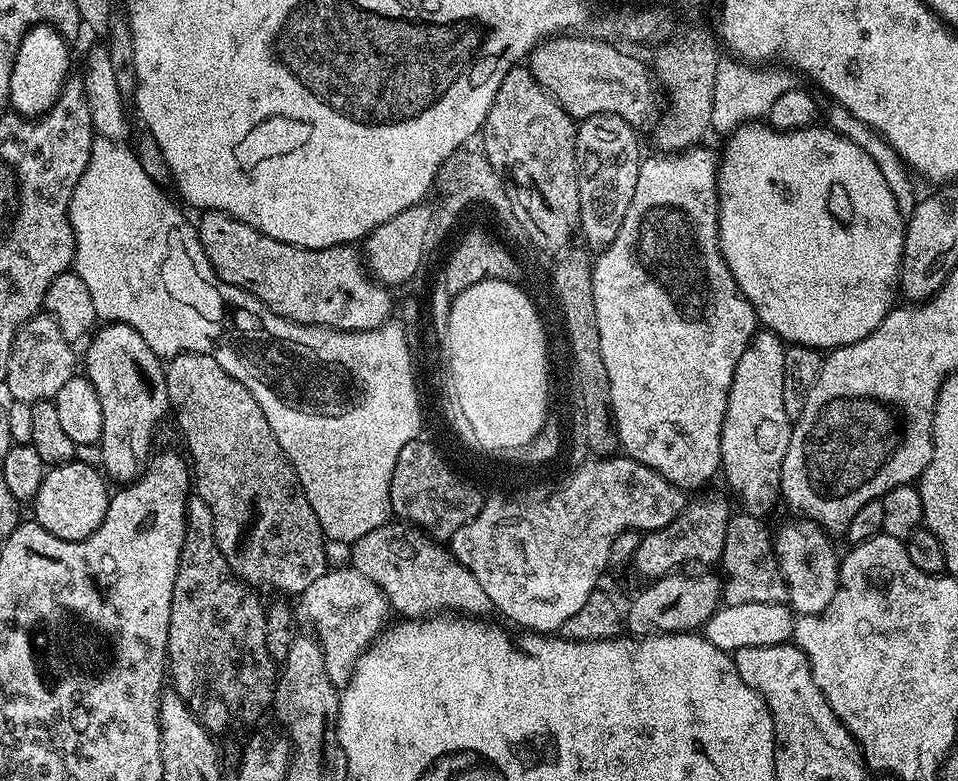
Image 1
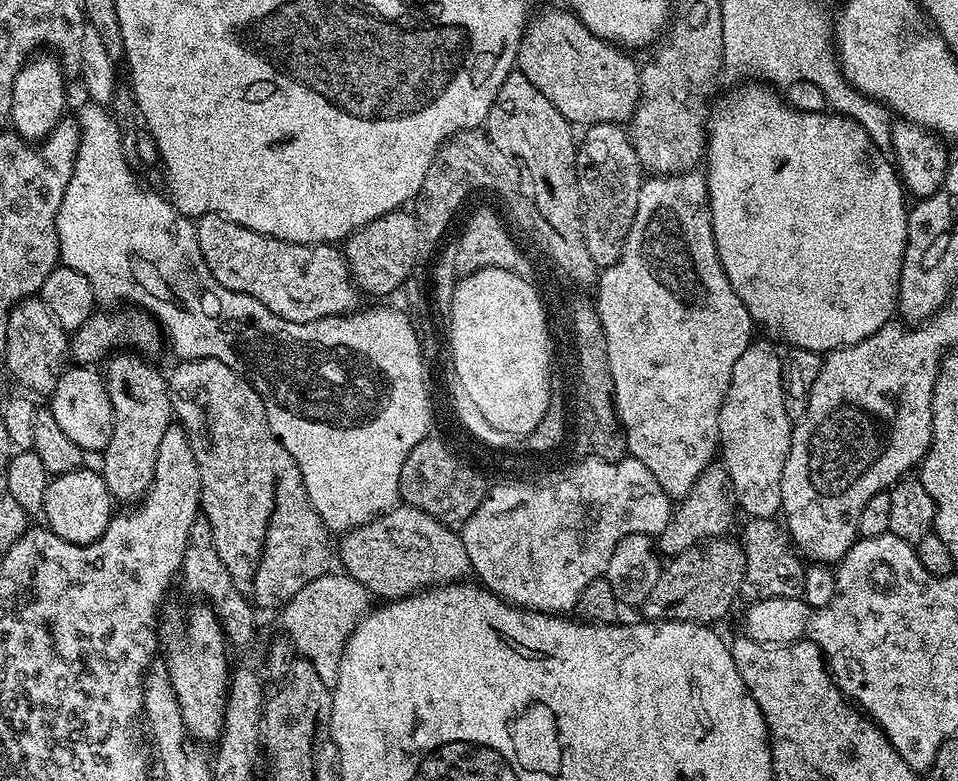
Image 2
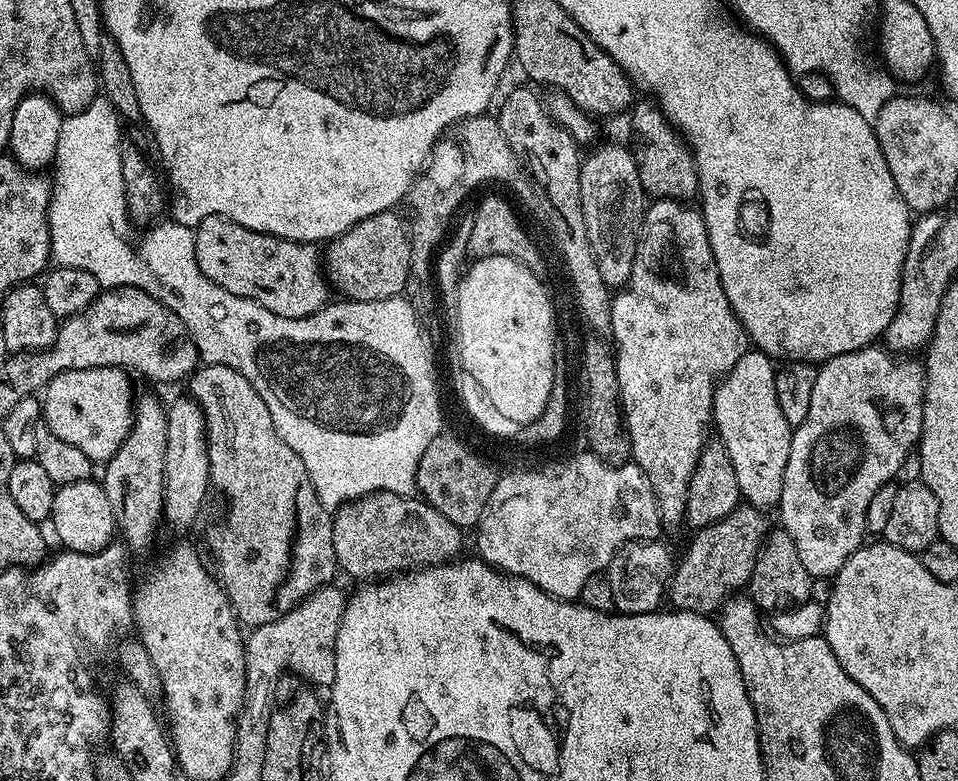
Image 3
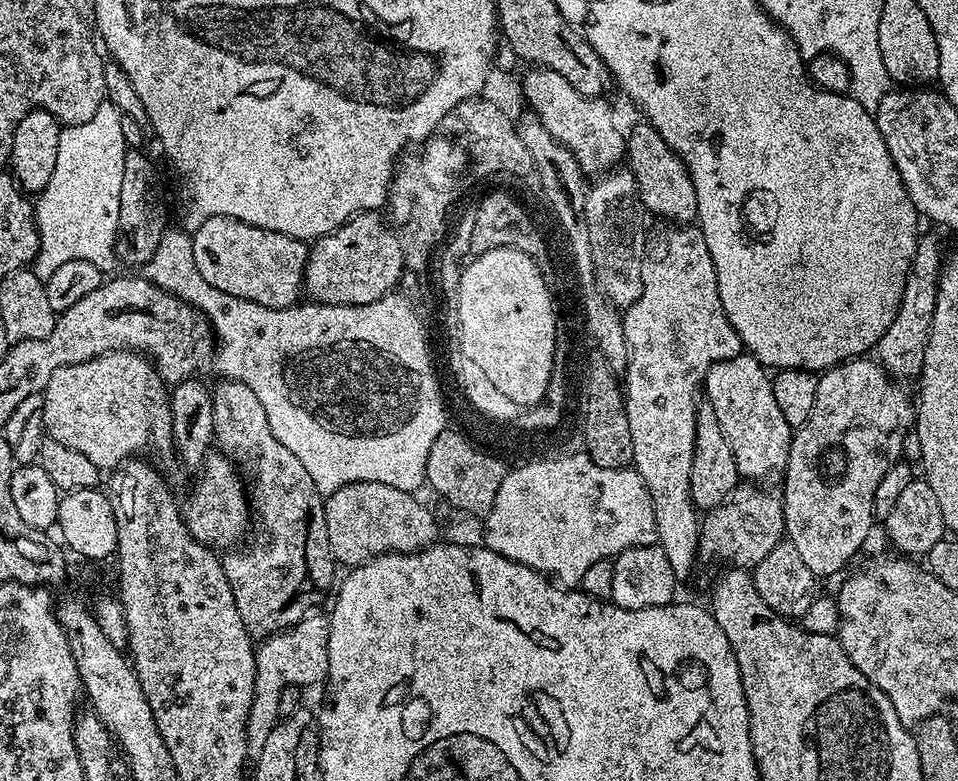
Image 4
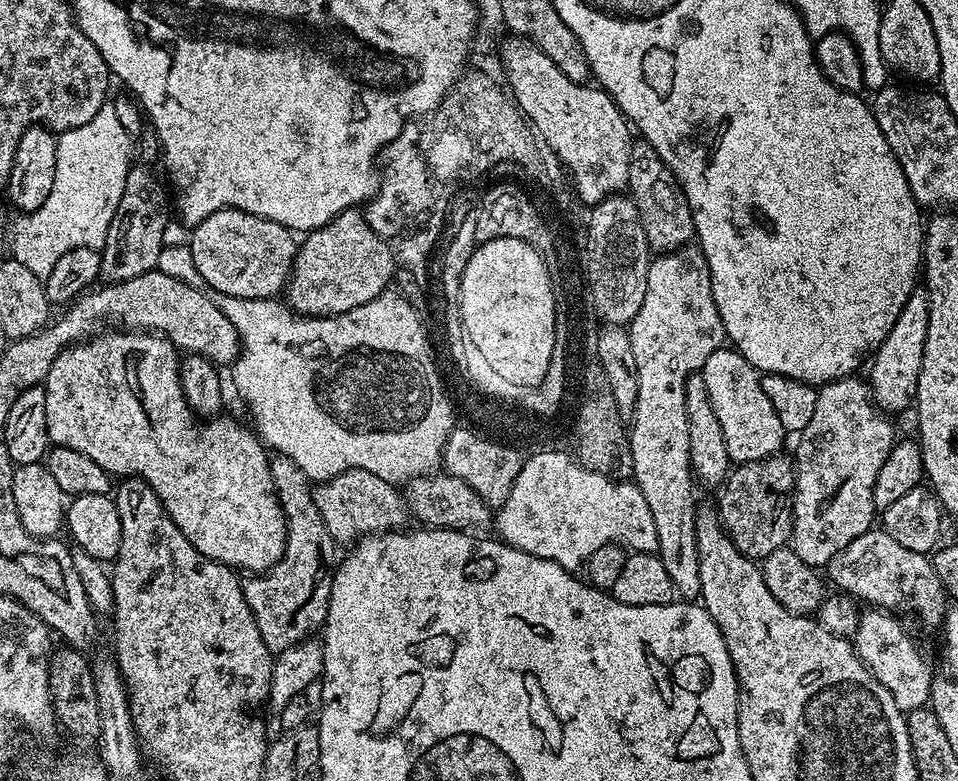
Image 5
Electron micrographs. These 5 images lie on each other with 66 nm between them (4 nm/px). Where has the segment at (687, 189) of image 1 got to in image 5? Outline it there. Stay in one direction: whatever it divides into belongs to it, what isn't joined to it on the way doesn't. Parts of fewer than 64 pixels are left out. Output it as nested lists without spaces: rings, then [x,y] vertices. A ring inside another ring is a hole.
[[[685,246],[678,248],[675,252],[666,252],[657,255],[649,263],[646,298],[642,298],[642,306],[638,310],[638,314],[634,314],[632,323],[627,325],[626,334],[630,338],[630,346],[634,354],[634,366],[638,374],[638,402],[636,403],[634,414],[630,418],[630,431],[628,434],[630,450],[632,451],[631,479],[634,481],[636,487],[640,489],[642,498],[646,498],[646,506],[650,506],[650,514],[654,514],[654,530],[658,530],[658,555],[662,566],[666,566],[666,574],[670,574],[670,582],[672,583],[675,595],[683,598],[685,601],[692,602],[700,594],[700,563],[698,562],[698,542],[696,541],[696,513],[698,511],[698,503],[696,504],[695,498],[692,497],[692,476],[694,477],[694,470],[690,465],[690,430],[686,422],[686,380],[689,376],[699,373],[703,369],[706,358],[710,358],[710,354],[714,354],[714,350],[725,347],[726,344],[722,318],[714,306],[710,270],[708,269],[708,263],[706,262],[704,253],[700,251],[699,247]]]

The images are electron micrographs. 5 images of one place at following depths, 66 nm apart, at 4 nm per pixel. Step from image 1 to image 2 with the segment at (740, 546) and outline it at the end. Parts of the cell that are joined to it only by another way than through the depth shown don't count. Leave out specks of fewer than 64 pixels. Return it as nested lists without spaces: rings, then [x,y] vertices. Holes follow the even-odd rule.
[[[749,519],[744,528],[742,551],[744,554],[744,582],[742,596],[745,601],[765,600],[766,598],[786,598],[800,596],[804,587],[804,569],[800,564],[797,549],[785,525],[779,519]]]

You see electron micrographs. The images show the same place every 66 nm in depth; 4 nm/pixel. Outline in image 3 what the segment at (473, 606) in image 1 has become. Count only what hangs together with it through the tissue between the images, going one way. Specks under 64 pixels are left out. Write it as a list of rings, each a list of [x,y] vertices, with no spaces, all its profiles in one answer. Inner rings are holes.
[[[393,492],[362,496],[335,509],[332,517],[336,567],[343,575],[345,572],[360,580],[356,582],[376,582],[401,572],[455,561],[461,555],[460,536],[461,528],[422,498],[399,496]]]

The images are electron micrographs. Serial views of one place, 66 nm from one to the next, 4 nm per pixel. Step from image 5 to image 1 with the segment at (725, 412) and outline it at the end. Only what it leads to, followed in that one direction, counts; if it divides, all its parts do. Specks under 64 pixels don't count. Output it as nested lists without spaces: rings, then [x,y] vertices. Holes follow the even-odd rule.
[[[757,331],[752,341],[742,350],[738,366],[734,366],[734,378],[726,402],[726,418],[722,422],[722,446],[720,447],[720,466],[722,476],[728,479],[732,487],[731,495],[740,499],[740,504],[749,516],[767,517],[767,512],[777,503],[781,503],[780,475],[786,450],[790,446],[794,421],[786,414],[786,405],[782,403],[782,378],[784,377],[785,341],[773,332]]]

